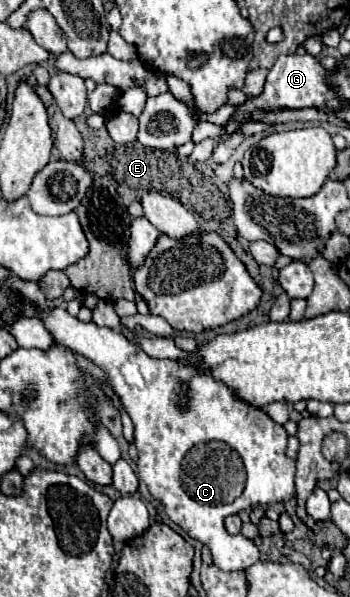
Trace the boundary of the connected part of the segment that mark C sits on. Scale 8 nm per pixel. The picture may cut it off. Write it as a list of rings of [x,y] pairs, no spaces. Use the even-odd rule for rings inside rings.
[[[38,309],[38,315],[44,319],[48,331],[54,335],[54,339],[56,339],[58,345],[70,347],[72,351],[76,351],[76,353],[88,357],[88,359],[94,361],[102,371],[106,371],[112,389],[116,391],[116,395],[118,395],[120,401],[124,403],[126,413],[130,415],[130,419],[132,419],[132,423],[134,423],[134,443],[136,443],[136,447],[138,447],[138,461],[136,461],[136,465],[138,465],[138,475],[140,475],[140,479],[148,485],[150,495],[152,495],[154,499],[162,501],[166,515],[168,515],[176,525],[180,525],[192,539],[198,539],[200,543],[204,543],[204,545],[212,551],[214,565],[220,567],[222,571],[246,571],[250,565],[254,565],[254,563],[260,559],[258,547],[254,545],[254,541],[250,541],[250,539],[246,539],[246,537],[242,537],[242,535],[230,535],[230,533],[224,529],[224,519],[226,519],[228,515],[236,515],[236,513],[240,513],[242,509],[248,509],[248,507],[268,505],[268,503],[284,503],[284,501],[296,497],[296,487],[294,487],[294,473],[296,473],[296,467],[294,467],[294,461],[286,455],[288,433],[284,431],[284,427],[278,425],[276,421],[272,421],[260,407],[254,407],[254,405],[250,405],[250,403],[246,403],[246,401],[234,397],[222,383],[214,381],[212,377],[200,375],[200,373],[196,373],[194,369],[180,365],[178,361],[170,361],[170,359],[160,361],[160,359],[148,357],[138,345],[130,343],[122,333],[116,333],[116,331],[112,331],[112,329],[108,329],[108,327],[98,327],[98,325],[94,325],[94,323],[82,323],[82,321],[78,321],[76,317],[68,315],[68,311],[64,311],[64,309],[52,309],[50,313],[42,313],[42,311]],[[182,381],[188,381],[188,385],[190,385],[190,391],[188,391],[190,403],[188,403],[188,409],[186,409],[186,411],[182,411],[182,409],[176,405],[176,397],[178,397],[178,389],[180,389],[180,383],[182,383]]]

